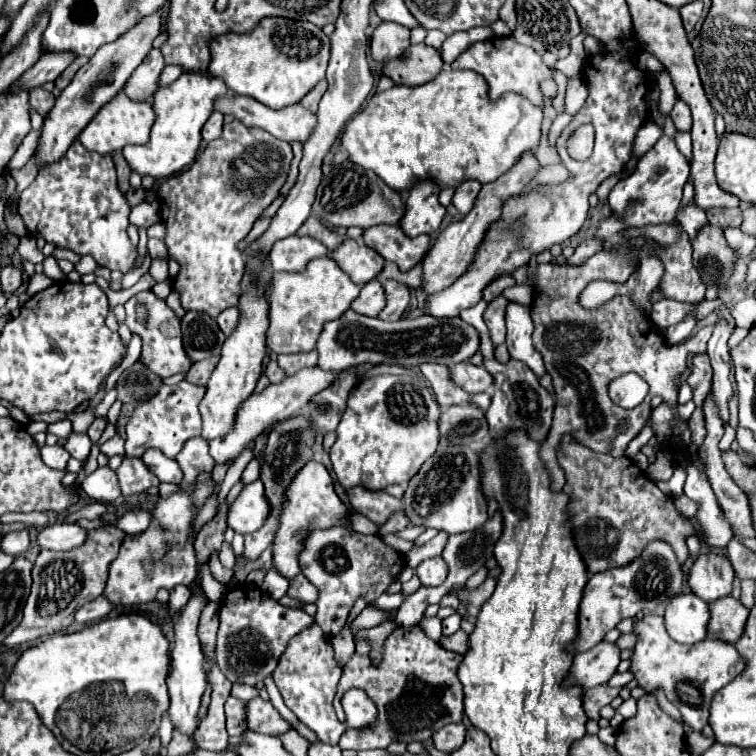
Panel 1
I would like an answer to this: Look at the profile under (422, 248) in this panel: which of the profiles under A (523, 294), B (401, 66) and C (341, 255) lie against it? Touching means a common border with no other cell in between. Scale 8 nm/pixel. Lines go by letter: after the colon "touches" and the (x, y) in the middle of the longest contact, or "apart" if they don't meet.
A: apart
B: apart
C: touches (376, 252)

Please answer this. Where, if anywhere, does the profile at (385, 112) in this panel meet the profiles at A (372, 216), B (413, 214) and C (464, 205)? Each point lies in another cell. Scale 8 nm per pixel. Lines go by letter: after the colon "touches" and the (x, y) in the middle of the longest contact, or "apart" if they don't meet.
A: touches (377, 175)
B: touches (424, 179)
C: touches (469, 180)

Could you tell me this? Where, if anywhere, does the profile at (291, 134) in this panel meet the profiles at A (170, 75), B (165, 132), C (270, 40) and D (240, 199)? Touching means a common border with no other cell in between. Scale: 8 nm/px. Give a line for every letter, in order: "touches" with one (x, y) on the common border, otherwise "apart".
A: apart
B: touches (217, 98)
C: touches (262, 102)
D: touches (262, 130)

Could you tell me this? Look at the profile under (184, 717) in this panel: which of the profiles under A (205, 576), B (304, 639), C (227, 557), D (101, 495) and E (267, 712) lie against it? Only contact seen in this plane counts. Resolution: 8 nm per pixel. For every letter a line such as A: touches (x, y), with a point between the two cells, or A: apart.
A: touches (205, 595)
B: apart
C: apart
D: apart
E: apart

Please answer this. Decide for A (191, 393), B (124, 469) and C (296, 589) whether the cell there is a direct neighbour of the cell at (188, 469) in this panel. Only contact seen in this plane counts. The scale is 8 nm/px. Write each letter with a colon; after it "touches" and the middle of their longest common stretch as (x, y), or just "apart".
A: touches (185, 442)
B: apart
C: apart

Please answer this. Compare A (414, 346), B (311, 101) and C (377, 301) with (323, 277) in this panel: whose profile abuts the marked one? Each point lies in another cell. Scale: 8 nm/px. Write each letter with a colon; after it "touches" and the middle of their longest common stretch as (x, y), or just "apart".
A: touches (325, 322)
B: apart
C: touches (356, 297)

